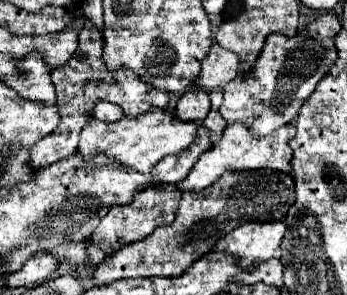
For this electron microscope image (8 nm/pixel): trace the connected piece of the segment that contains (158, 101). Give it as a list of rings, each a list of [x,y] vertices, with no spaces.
[[[85,22],[85,26],[81,28],[79,46],[81,46],[81,50],[87,50],[87,54],[77,52],[67,66],[51,72],[51,82],[57,92],[57,108],[61,114],[61,122],[53,134],[49,134],[47,138],[41,138],[31,148],[31,166],[33,168],[45,168],[49,164],[55,164],[55,162],[71,156],[77,150],[79,132],[83,130],[87,120],[93,118],[93,108],[99,100],[109,100],[113,104],[119,104],[127,116],[139,116],[139,114],[147,112],[151,106],[167,108],[169,94],[153,90],[153,88],[149,88],[149,84],[143,84],[143,80],[139,80],[135,76],[135,72],[131,72],[131,68],[123,68],[119,72],[111,72],[105,68],[103,58],[101,58],[103,34],[93,22]]]

